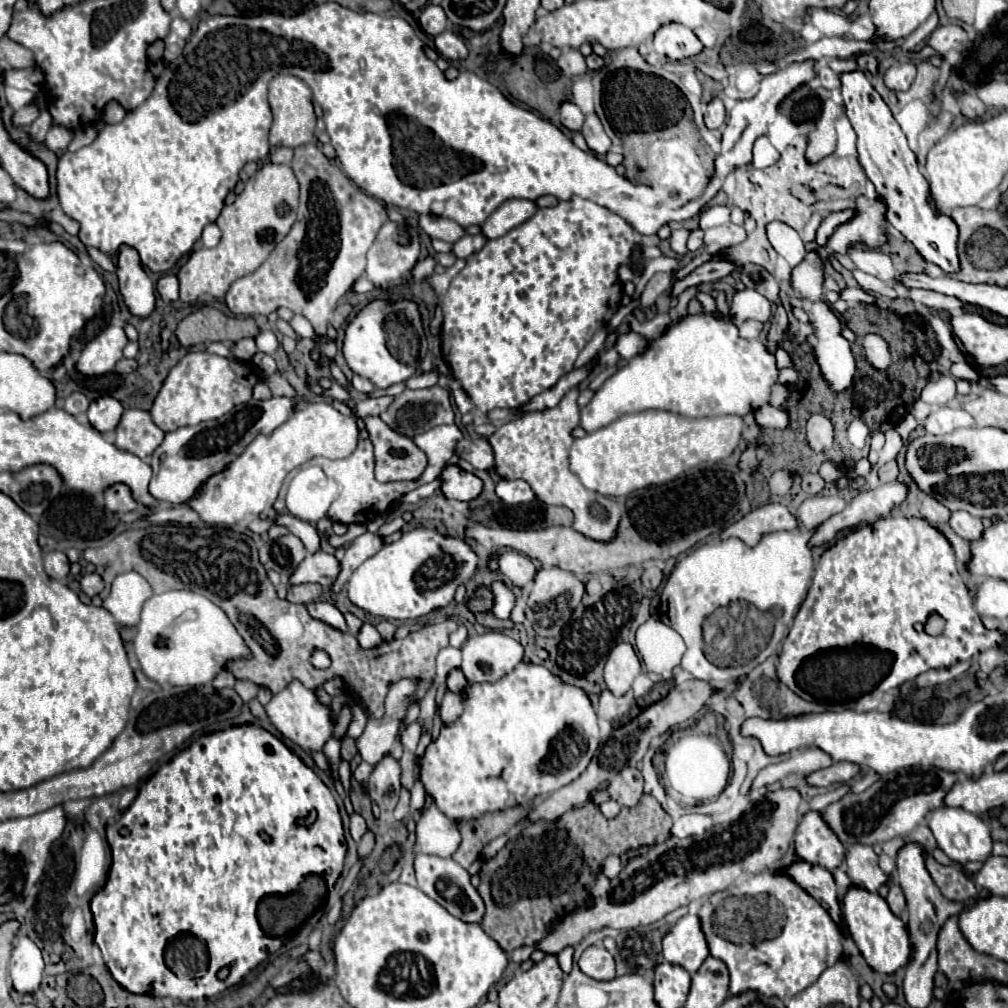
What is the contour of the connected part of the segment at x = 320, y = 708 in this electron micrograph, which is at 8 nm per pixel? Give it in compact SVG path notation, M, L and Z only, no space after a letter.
M292 683L286 689L282 689L280 693L272 695L270 703L264 707L266 715L270 719L270 723L290 741L294 741L296 745L300 745L306 751L322 751L326 741L332 737L334 733L334 719L332 719L332 709L330 705L324 705L318 701L316 693L312 689L306 689L300 683Z

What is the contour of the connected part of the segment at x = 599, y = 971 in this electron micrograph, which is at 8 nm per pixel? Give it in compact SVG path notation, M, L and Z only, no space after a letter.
M592 945L588 947L580 961L578 967L582 969L582 973L586 973L588 977L596 979L596 981L606 981L606 979L614 979L616 977L616 967L614 967L614 959L612 955L600 947L600 945Z

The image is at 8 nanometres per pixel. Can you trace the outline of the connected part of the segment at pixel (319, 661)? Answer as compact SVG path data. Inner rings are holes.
M314 649L312 655L310 655L310 663L312 663L314 667L318 667L318 669L326 669L326 667L330 667L330 657L326 655L326 651Z

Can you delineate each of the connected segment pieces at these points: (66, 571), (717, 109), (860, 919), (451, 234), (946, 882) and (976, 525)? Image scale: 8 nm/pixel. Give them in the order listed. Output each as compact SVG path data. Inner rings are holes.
M50 551L44 557L44 569L52 579L66 579L70 575L70 561L62 551Z
M714 99L708 103L706 107L706 113L704 113L704 123L708 129L718 129L726 119L726 111L724 111L724 105L720 99Z
M850 887L846 893L846 899L842 903L842 915L844 915L844 923L846 923L850 937L854 939L854 943L858 945L864 959L868 961L868 965L874 971L892 975L898 969L908 965L908 959L912 955L908 927L898 915L894 915L890 911L888 903L880 895L868 893L868 891L858 889L858 887Z
M420 215L420 229L430 235L432 239L442 239L448 243L458 241L464 235L464 229L450 219L444 217L434 217L434 215Z
M932 855L926 857L926 869L946 899L964 901L970 899L970 895L976 895L976 885L962 869L944 867Z
M952 511L952 517L948 521L948 525L966 541L974 541L982 535L984 525L978 517L970 515L968 511Z

